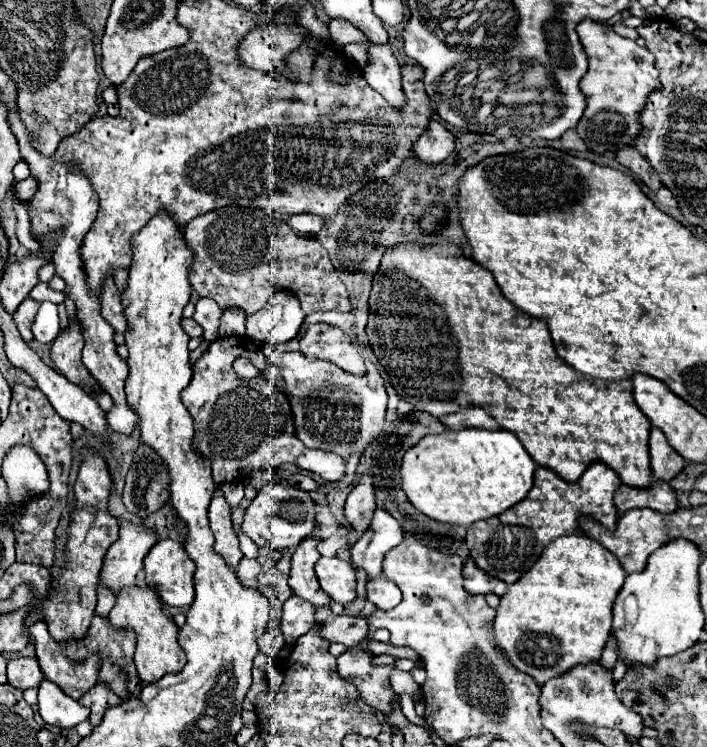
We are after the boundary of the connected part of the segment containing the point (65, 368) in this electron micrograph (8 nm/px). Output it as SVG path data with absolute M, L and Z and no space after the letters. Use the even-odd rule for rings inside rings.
M74 317L74 321L68 323L68 327L62 329L60 335L54 339L50 357L56 365L56 369L60 369L60 373L70 383L90 385L94 393L104 393L104 389L100 389L100 383L96 383L96 379L92 379L92 375L88 375L88 369L84 369L84 363L80 359L82 347L84 347L82 327L78 323L78 317Z

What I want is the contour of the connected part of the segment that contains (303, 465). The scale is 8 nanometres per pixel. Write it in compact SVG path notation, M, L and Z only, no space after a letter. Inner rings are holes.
M248 337L214 339L192 369L194 375L190 385L182 391L182 403L194 419L194 451L210 461L216 485L226 481L242 483L252 471L276 469L284 463L294 463L300 469L332 481L345 475L345 464L339 455L308 449L296 439L288 397L264 379L262 371L266 369L266 355L262 345L252 343ZM238 355L248 357L260 369L260 375L254 379L238 379L232 369Z

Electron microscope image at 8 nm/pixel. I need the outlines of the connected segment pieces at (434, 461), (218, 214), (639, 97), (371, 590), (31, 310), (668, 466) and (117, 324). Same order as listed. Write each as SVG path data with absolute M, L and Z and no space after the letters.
M466 427L464 431L442 431L438 435L422 437L416 445L412 445L402 459L400 475L402 487L408 495L408 501L430 519L464 525L470 527L480 519L490 519L500 515L502 511L514 507L522 501L532 489L532 475L536 463L524 449L524 445L516 439L516 435L498 429L498 431L476 431L476 427Z
M222 207L222 209L214 209L202 217L196 217L192 219L186 227L184 227L184 241L186 245L192 249L194 253L194 261L192 261L192 267L190 267L190 273L188 273L188 279L190 279L190 285L194 287L194 291L200 295L200 297L210 297L214 299L222 309L230 309L230 307L238 307L238 309L244 309L246 315L252 315L256 311L260 311L264 307L264 303L270 299L270 295L276 291L276 289L288 289L292 293L298 295L300 299L300 305L302 305L302 311L306 315L310 313L316 313L316 311L336 311L336 313L346 313L350 311L350 297L348 297L348 291L346 287L342 285L342 281L338 279L336 275L336 269L328 257L328 251L320 245L320 241L316 237L298 237L296 233L292 233L292 229L286 225L284 219L280 219L278 215L268 215L268 211L264 209L244 209L244 207Z
M592 19L580 21L576 33L588 57L588 73L580 81L580 91L586 95L586 111L576 131L592 151L614 153L618 147L630 145L638 135L640 125L634 119L644 107L648 93L660 89L654 55L646 47L638 47L636 41L616 35L610 25Z
M384 575L378 579L368 579L368 601L374 603L378 609L392 609L400 603L402 593L396 583L386 579Z
M24 299L24 303L20 303L20 307L16 309L14 313L14 321L16 321L16 327L22 335L24 341L30 341L32 339L32 323L36 319L36 311L40 309L40 303L36 303L34 299Z
M658 427L650 429L650 467L652 467L652 475L654 479L662 479L662 481L670 481L674 479L682 467L684 467L684 457L674 451L664 433Z
M108 279L104 283L104 291L100 295L100 303L102 303L102 317L114 327L116 333L124 335L128 331L128 319L124 315L124 307L122 307L122 299L120 299L120 291L114 285L112 279Z

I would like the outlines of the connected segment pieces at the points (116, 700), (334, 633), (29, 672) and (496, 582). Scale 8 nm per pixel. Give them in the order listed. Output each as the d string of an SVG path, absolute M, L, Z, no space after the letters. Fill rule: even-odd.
M98 681L92 689L88 689L80 697L80 703L86 705L86 707L90 707L92 713L90 713L90 719L88 721L90 721L92 727L96 727L96 725L100 725L106 709L108 707L114 707L114 705L120 705L122 701L120 701L120 697L112 689L108 689L104 683Z
M326 607L316 611L318 623L322 623L320 635L324 639L338 641L346 647L356 647L368 637L368 619L366 617L326 617Z
M36 657L28 659L10 659L8 661L8 683L18 689L38 687L44 679L40 665L36 663Z
M468 559L464 563L462 569L464 575L464 589L468 593L496 593L496 595L504 595L508 585L502 579L492 579L486 571L480 571L476 567L476 563L472 563L472 559Z

